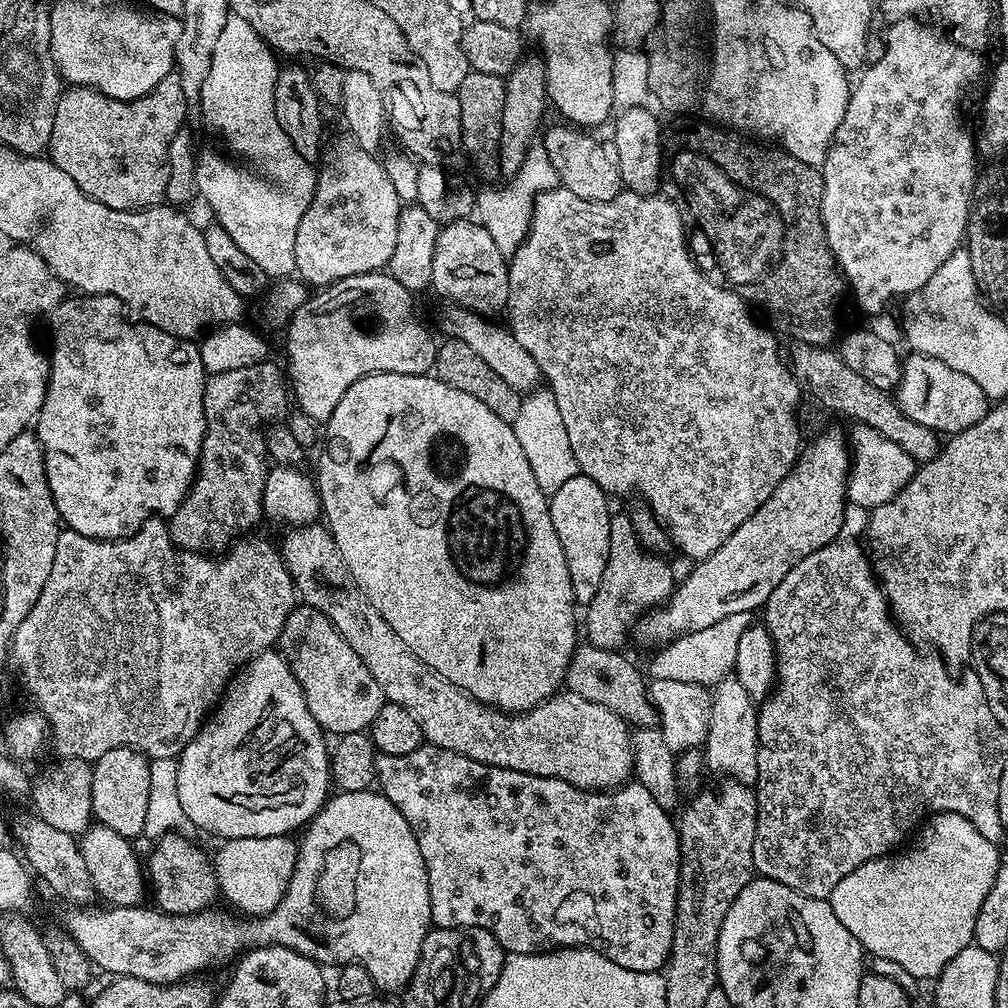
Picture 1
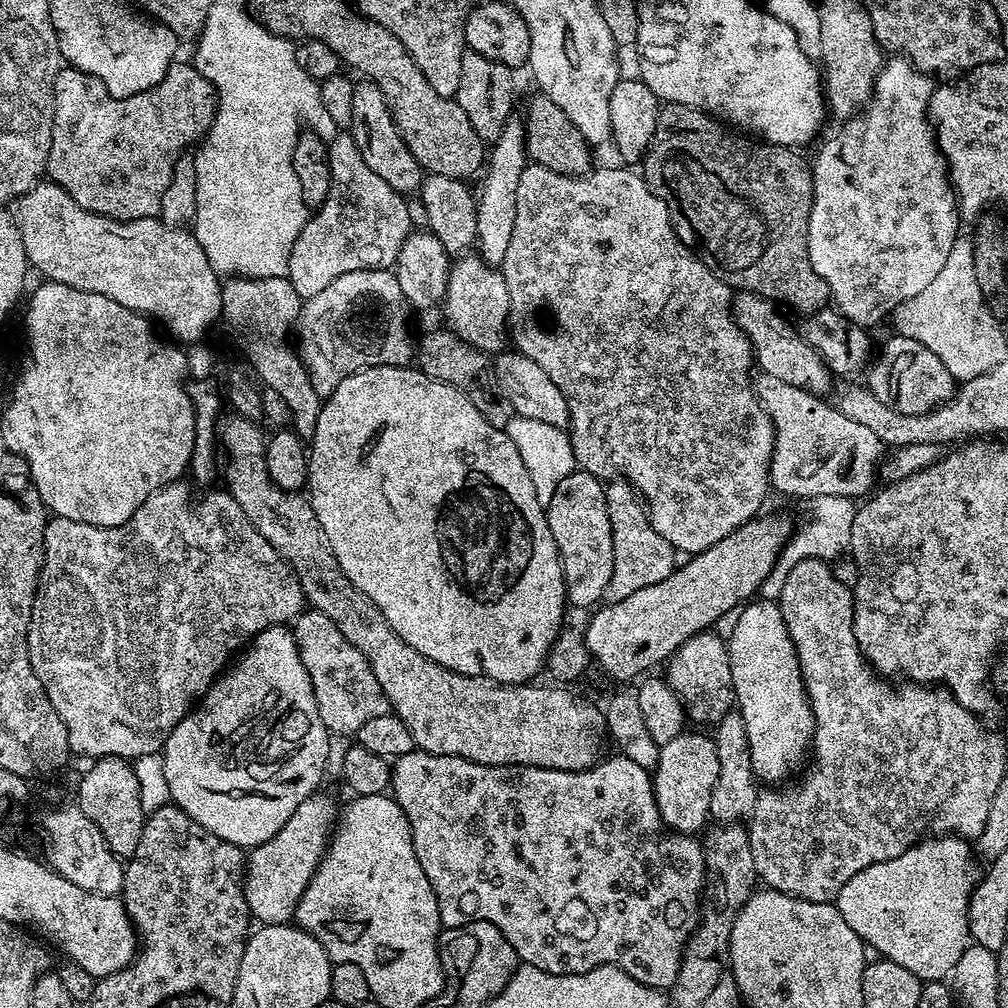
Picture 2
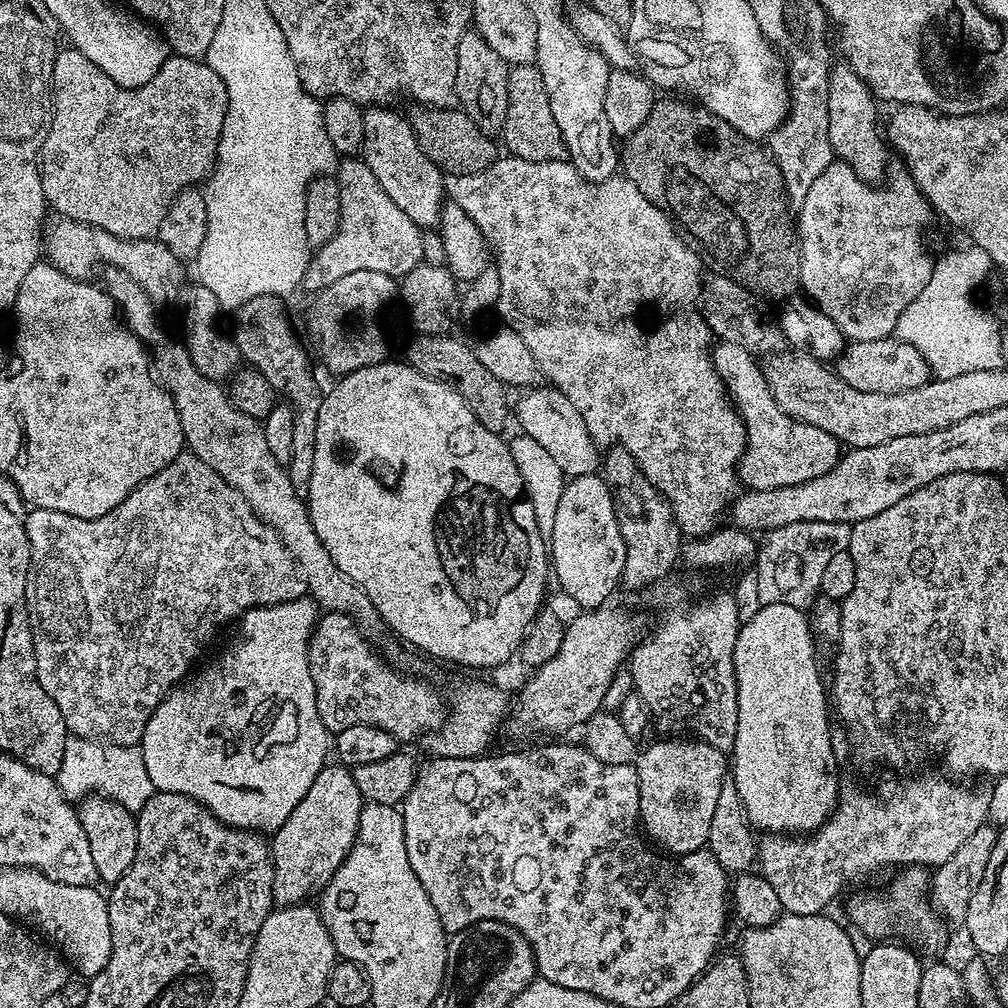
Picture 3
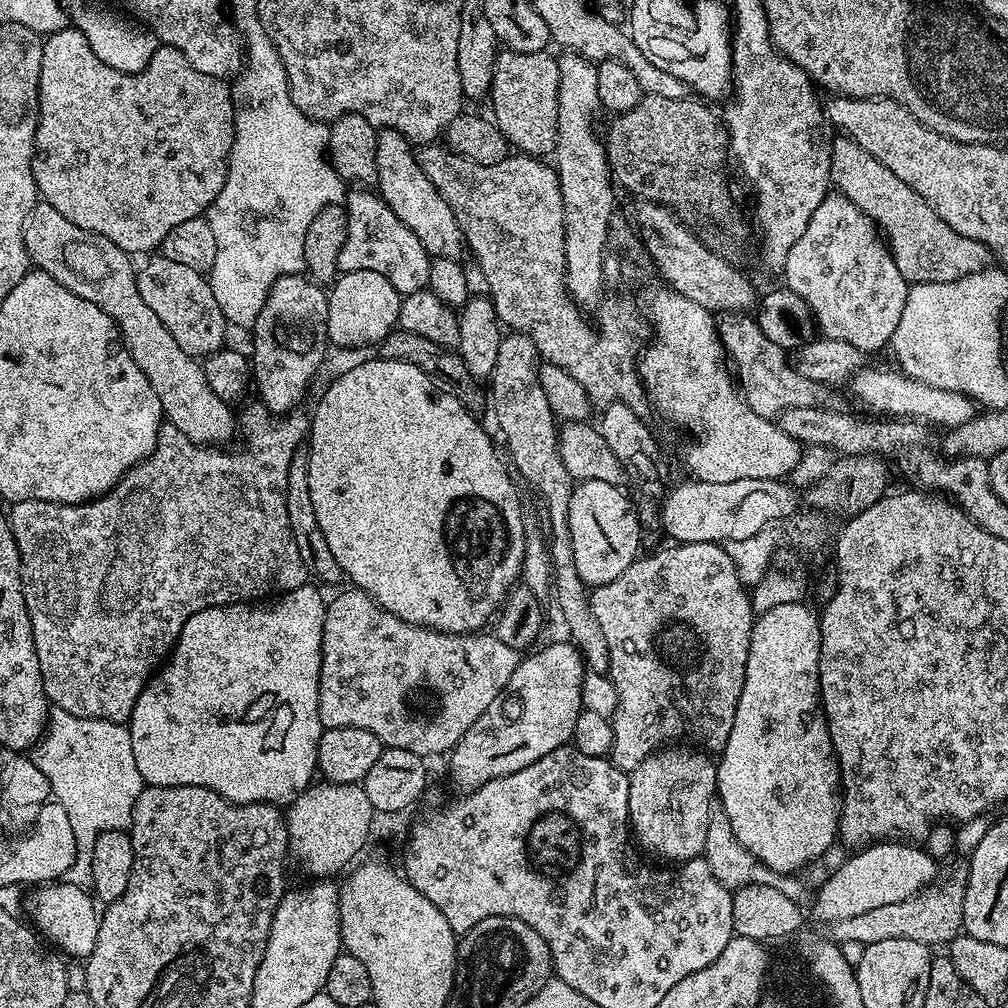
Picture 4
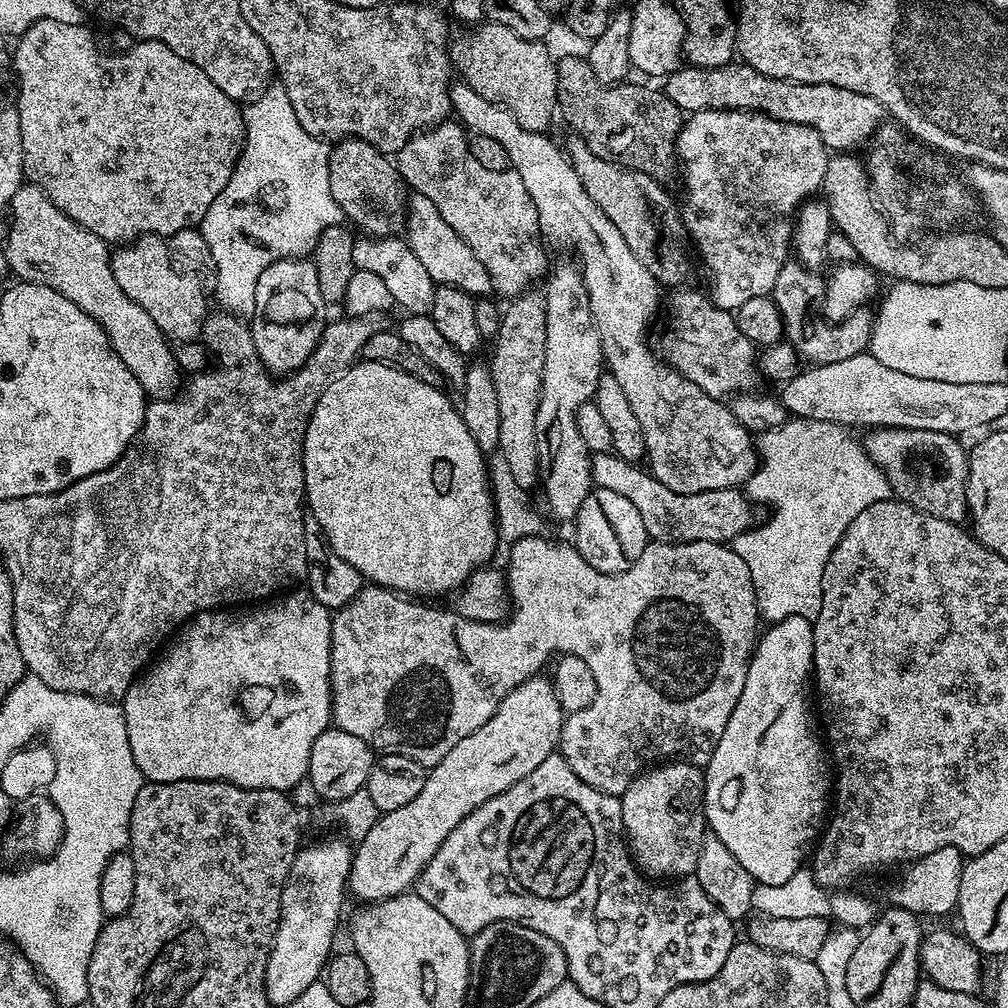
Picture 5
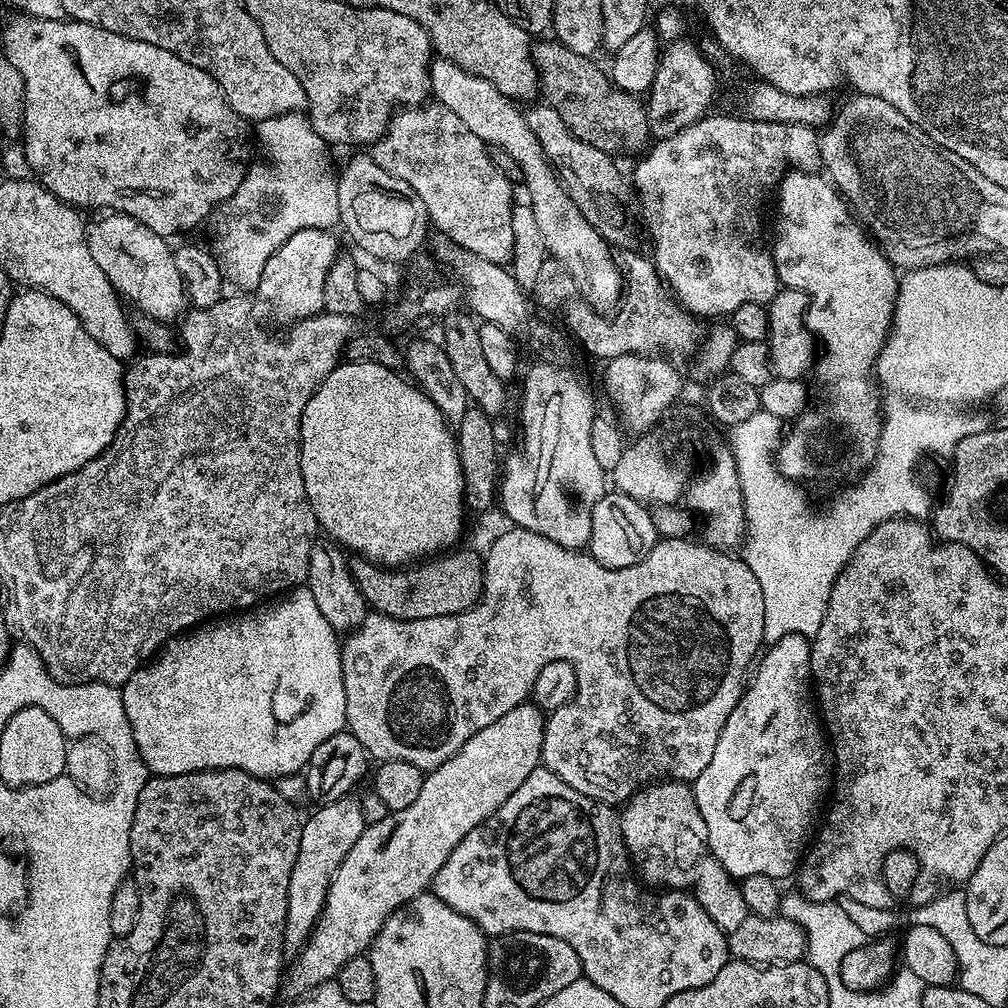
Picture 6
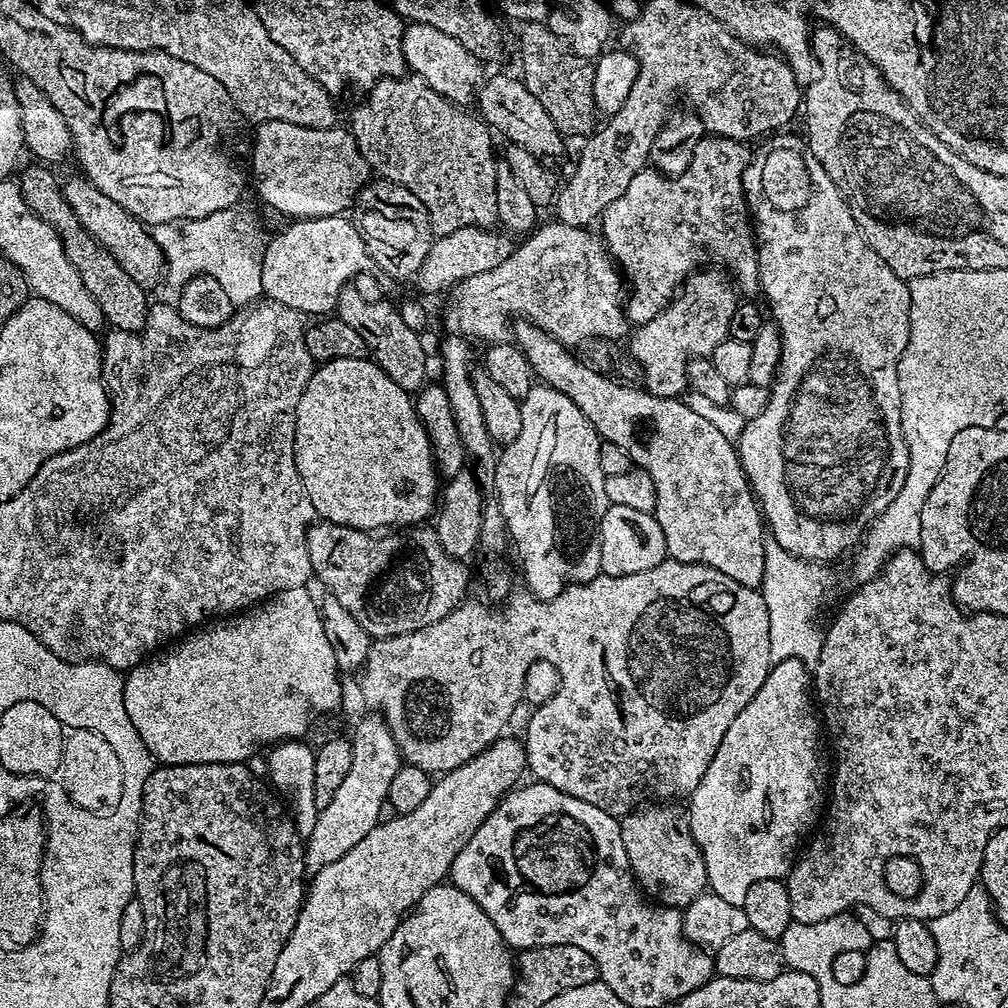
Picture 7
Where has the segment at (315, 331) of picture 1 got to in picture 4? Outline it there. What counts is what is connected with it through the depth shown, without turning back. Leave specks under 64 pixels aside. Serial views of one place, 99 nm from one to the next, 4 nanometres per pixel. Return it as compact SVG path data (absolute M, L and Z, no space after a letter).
M354 270L337 275L328 292L328 338L333 345L340 348L364 348L367 344L379 345L397 327L400 318L400 301L402 296L396 292L381 274L371 270Z

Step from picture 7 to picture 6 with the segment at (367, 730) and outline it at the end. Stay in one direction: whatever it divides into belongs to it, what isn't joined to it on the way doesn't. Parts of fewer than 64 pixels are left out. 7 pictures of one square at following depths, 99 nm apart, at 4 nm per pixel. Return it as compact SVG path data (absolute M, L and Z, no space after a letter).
M355 795L343 796L329 804L321 804L312 817L303 821L300 830L300 849L294 858L294 870L290 870L288 909L284 927L284 943L289 949L299 950L311 936L314 926L324 909L330 882L342 866L346 854L358 842L366 827L361 801Z

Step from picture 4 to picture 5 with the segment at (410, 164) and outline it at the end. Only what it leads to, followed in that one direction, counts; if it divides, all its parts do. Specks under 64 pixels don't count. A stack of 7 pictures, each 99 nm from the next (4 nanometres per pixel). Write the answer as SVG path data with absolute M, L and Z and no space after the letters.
M412 192L406 200L406 215L404 217L404 231L407 244L415 257L422 262L424 269L436 286L448 285L467 292L473 298L487 297L492 292L492 279L486 274L486 266L478 262L478 254L454 234L452 227L446 223L446 218L438 214L438 209L430 198Z

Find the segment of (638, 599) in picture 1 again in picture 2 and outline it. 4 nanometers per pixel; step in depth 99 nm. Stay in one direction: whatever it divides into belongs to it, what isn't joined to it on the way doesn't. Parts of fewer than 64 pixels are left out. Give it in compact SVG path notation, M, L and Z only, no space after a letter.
M617 478L604 489L606 506L610 514L610 530L614 538L614 570L610 573L610 583L604 591L604 600L613 604L622 598L630 598L634 590L642 590L642 586L654 586L654 582L662 582L662 578L670 578L674 566L674 548L654 526L648 517L648 509L644 507L640 493L633 484L623 478Z

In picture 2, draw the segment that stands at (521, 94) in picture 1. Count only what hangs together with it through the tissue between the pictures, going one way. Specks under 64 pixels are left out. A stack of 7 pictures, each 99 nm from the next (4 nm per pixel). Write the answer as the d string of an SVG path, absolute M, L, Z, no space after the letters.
M509 118L502 134L498 134L498 138L491 141L490 159L487 161L486 171L483 173L483 176L485 175L484 193L479 193L476 201L477 234L475 243L478 245L478 255L487 264L503 265L504 255L507 248L510 247L510 234L514 234L518 182L529 163L523 119Z

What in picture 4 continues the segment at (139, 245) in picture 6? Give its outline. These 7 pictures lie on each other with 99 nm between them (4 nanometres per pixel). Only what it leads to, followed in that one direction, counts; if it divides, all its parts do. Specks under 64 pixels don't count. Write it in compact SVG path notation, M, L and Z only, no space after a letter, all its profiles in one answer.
M151 257L144 268L137 271L136 285L142 300L162 321L162 326L173 335L174 342L186 354L201 359L225 345L228 323L218 306L211 281L201 272L191 270L173 259Z

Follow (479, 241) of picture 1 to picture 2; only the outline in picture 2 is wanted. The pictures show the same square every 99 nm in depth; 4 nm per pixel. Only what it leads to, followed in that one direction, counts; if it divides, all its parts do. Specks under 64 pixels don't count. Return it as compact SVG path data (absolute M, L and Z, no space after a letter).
M461 255L449 267L443 308L444 316L448 319L447 327L458 338L485 354L499 354L505 351L510 290L506 290L503 271L487 264L480 255Z

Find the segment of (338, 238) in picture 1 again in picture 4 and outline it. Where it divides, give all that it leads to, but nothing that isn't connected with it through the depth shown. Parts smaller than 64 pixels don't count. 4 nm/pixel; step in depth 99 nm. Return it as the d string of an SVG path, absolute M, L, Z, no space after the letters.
M354 188L345 195L347 238L339 255L338 270L341 273L371 270L381 274L402 296L423 291L428 285L431 256L388 204L375 191L368 191L372 190Z

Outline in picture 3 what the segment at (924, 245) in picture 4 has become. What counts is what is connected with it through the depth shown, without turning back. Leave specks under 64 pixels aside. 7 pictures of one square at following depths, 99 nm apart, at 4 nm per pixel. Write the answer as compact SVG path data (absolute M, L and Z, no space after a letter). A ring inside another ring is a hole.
M837 63L828 74L830 82L830 146L833 157L841 164L848 164L865 182L876 182L880 175L883 177L889 171L888 156L882 132L876 129L876 107L878 101L868 89L868 84L854 74L847 64ZM881 140L881 141L880 141ZM885 148L885 150L884 150ZM888 168L888 169L887 169ZM885 171L885 172L884 172ZM884 172L884 173L883 173Z

